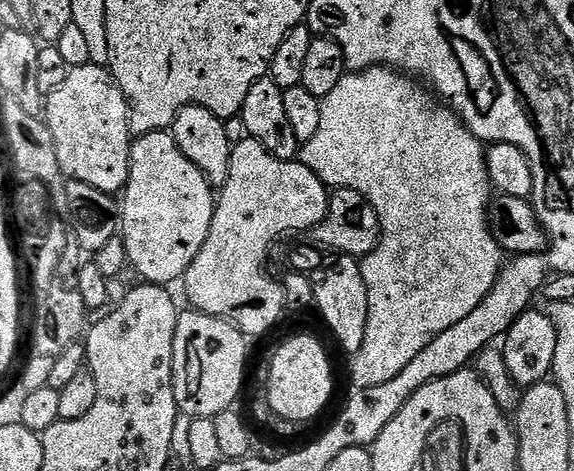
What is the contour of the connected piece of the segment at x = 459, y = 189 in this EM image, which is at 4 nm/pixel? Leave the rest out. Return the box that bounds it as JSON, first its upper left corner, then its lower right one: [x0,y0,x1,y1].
[298,76,502,388]

